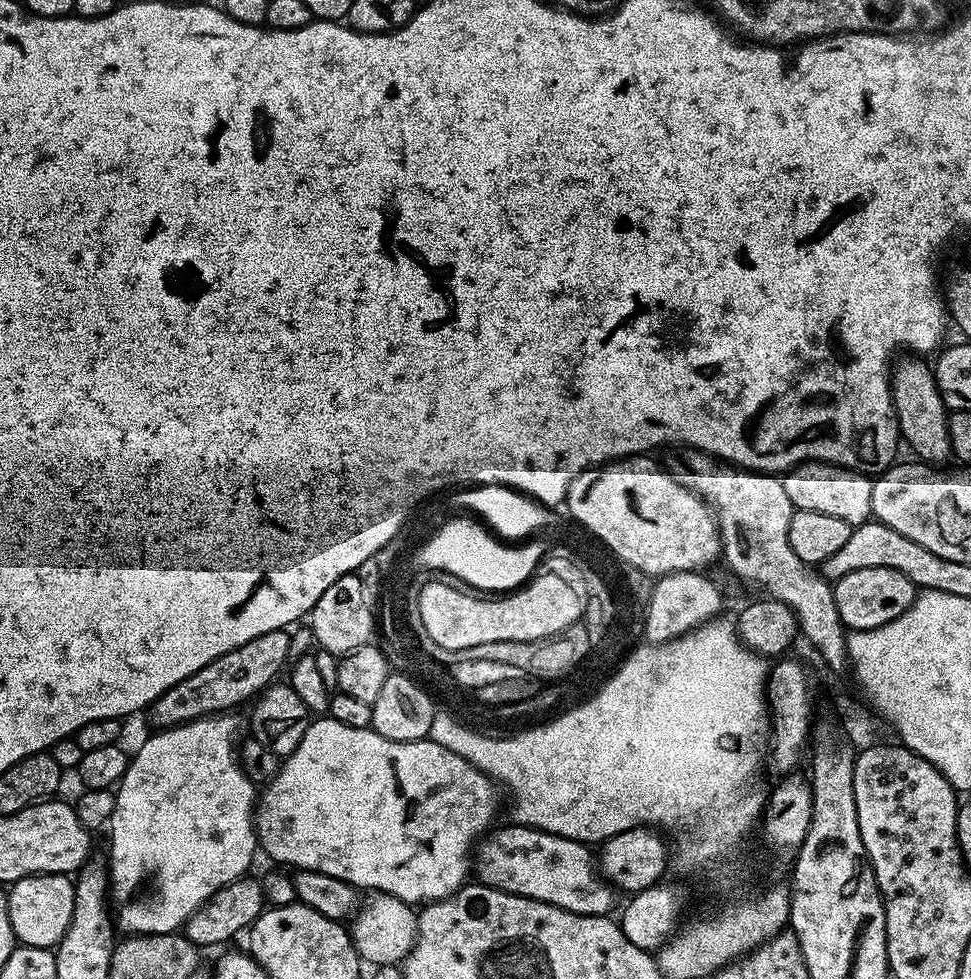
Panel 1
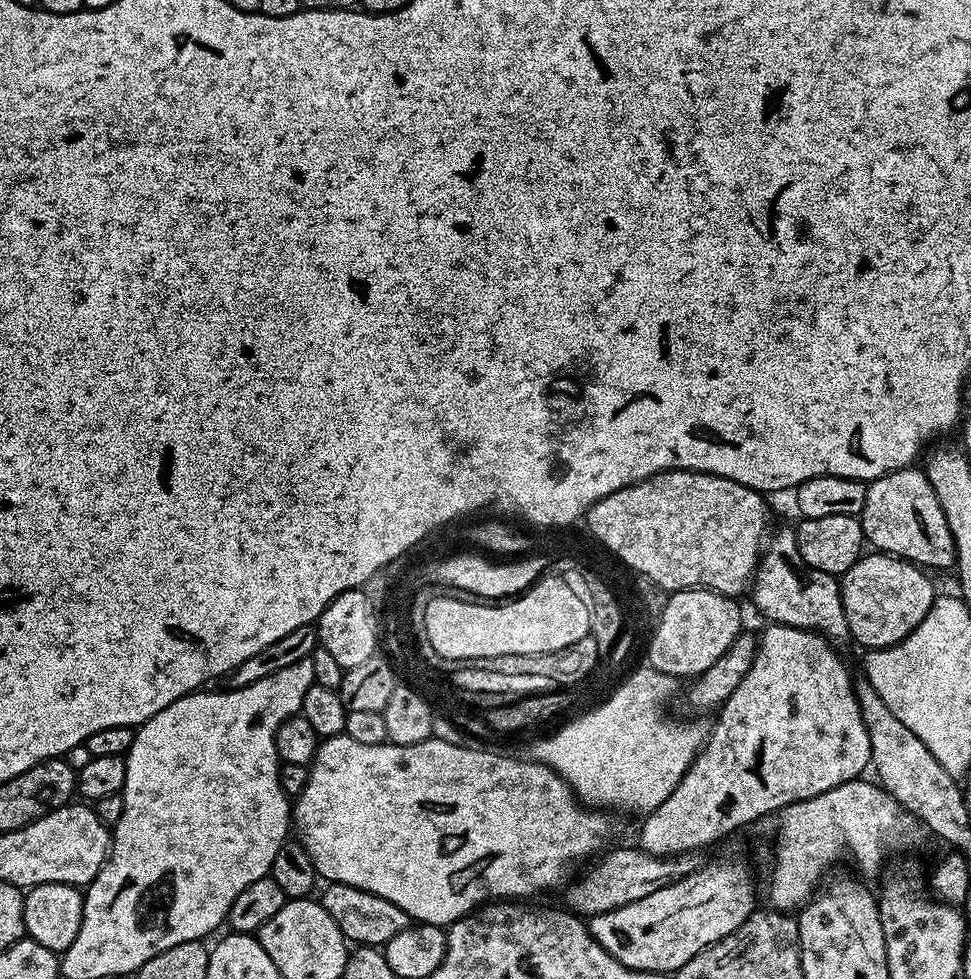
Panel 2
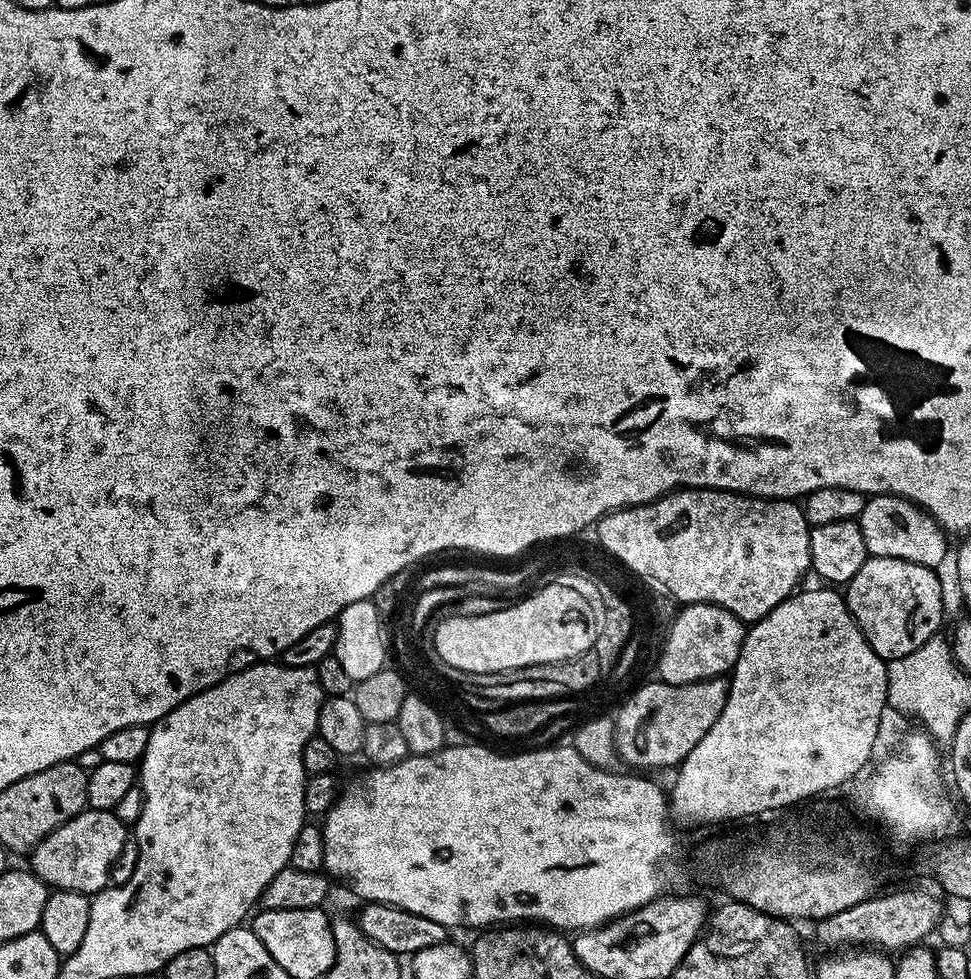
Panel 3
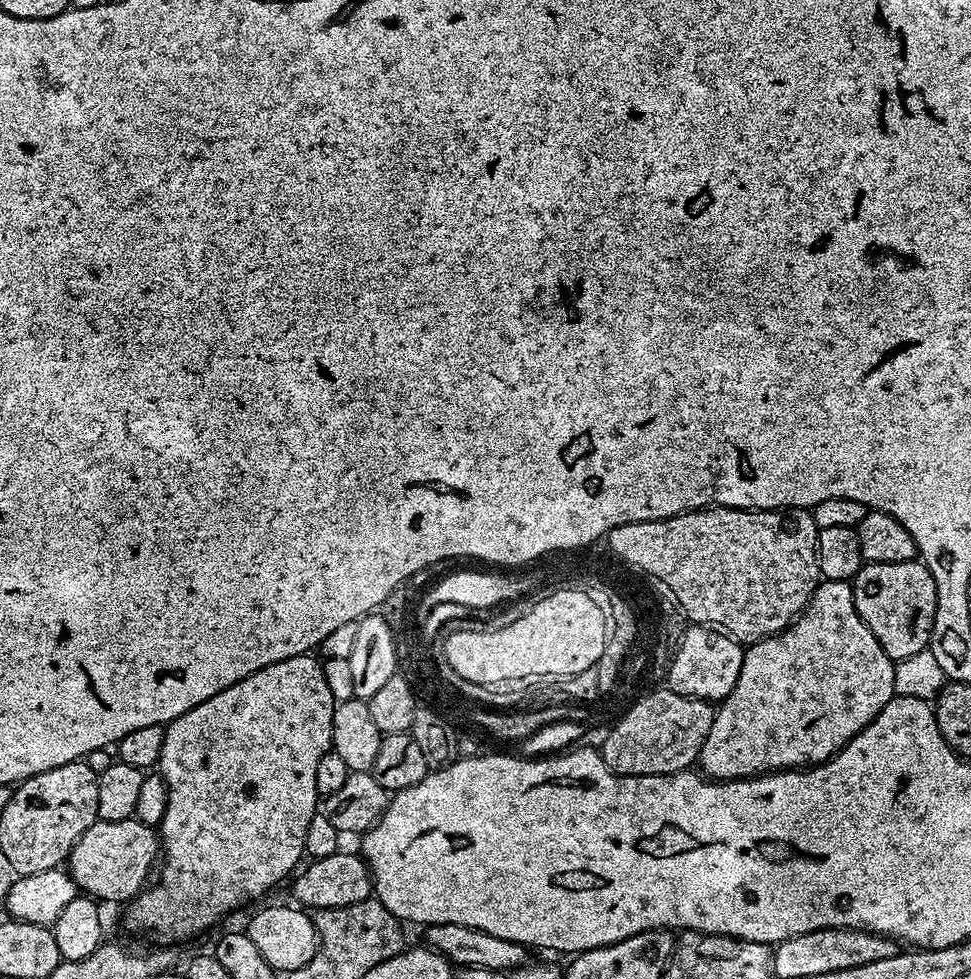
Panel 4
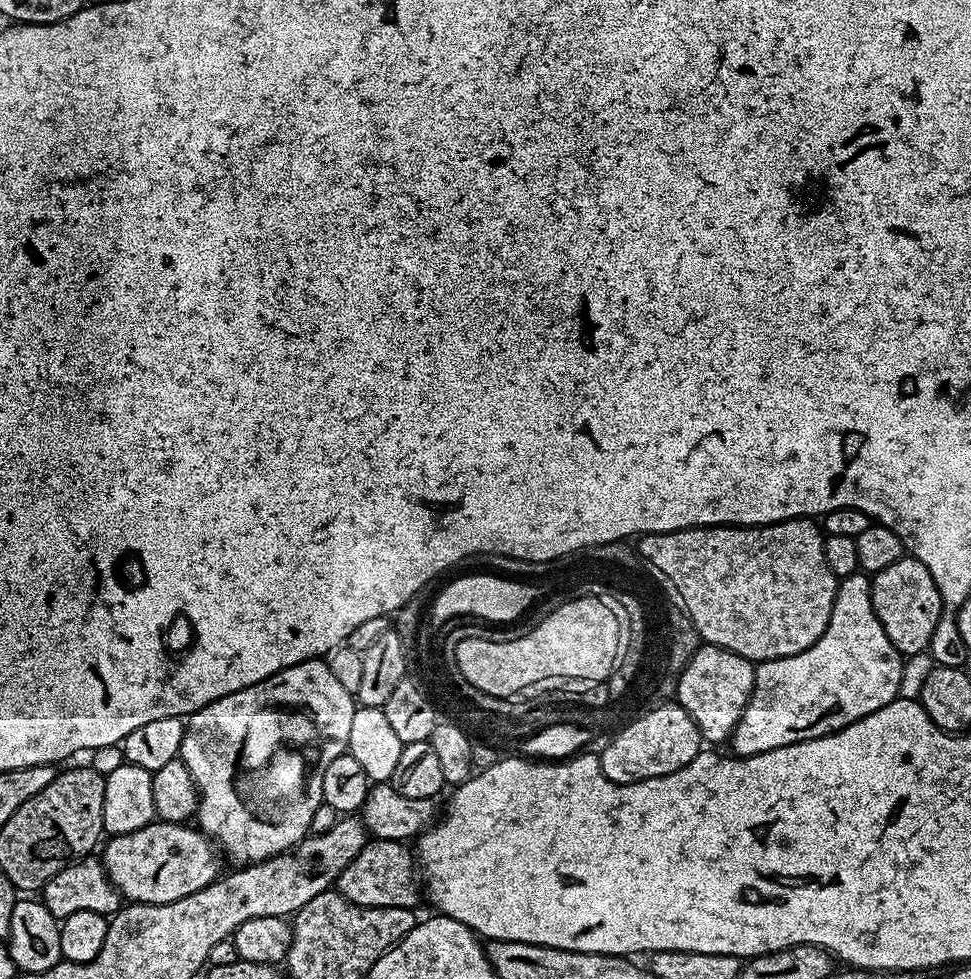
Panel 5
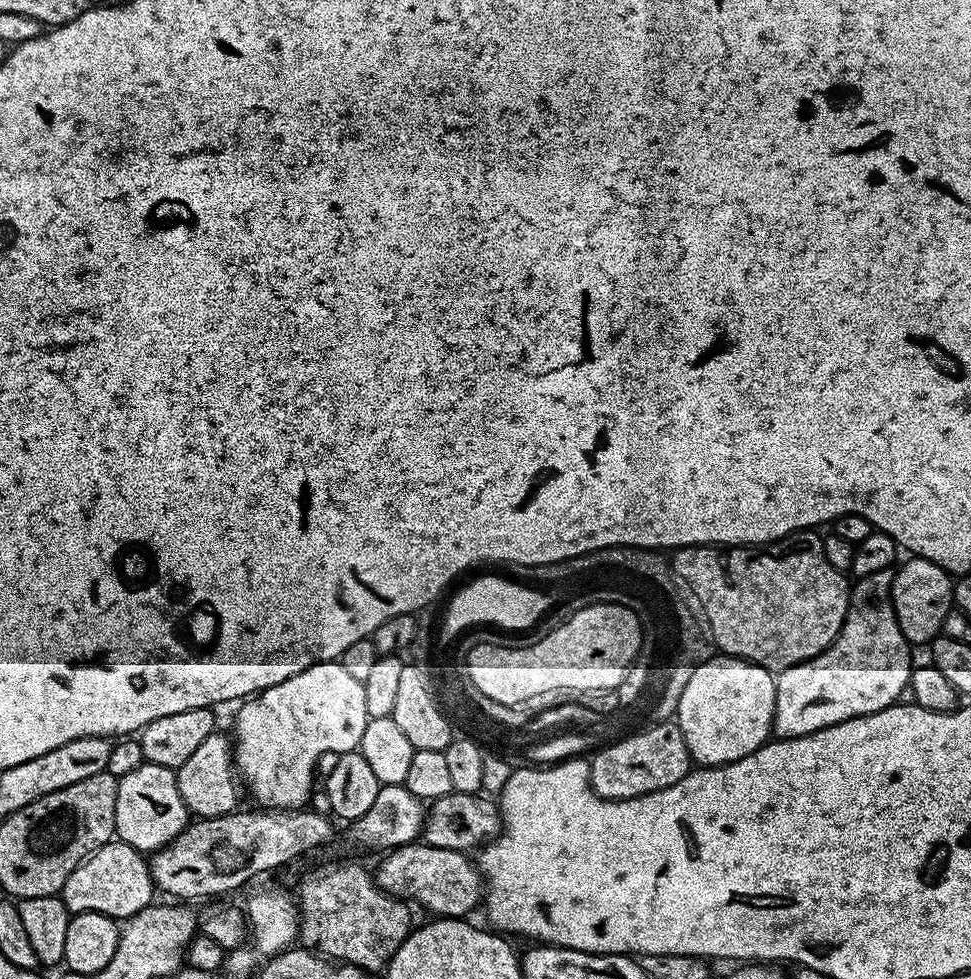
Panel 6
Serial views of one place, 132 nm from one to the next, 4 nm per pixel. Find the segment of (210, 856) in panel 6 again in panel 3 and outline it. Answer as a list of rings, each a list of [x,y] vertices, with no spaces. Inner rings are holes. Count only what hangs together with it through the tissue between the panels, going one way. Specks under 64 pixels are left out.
[[[85,808],[74,818],[70,818],[62,826],[58,826],[38,846],[30,853],[30,871],[38,877],[42,883],[48,885],[49,889],[62,892],[83,892],[85,894],[95,894],[102,889],[109,887],[112,876],[112,867],[120,860],[120,855],[124,852],[124,847],[130,844],[129,825],[123,824],[115,811],[107,812],[97,808]]]

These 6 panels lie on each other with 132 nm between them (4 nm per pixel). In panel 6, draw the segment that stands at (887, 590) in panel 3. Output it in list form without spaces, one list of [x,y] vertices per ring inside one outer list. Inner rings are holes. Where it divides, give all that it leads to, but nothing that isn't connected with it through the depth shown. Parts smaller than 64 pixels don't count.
[[[912,556],[904,565],[902,564],[895,569],[892,578],[894,614],[909,645],[927,645],[941,635],[946,614],[953,611],[954,580],[945,568],[921,556]]]

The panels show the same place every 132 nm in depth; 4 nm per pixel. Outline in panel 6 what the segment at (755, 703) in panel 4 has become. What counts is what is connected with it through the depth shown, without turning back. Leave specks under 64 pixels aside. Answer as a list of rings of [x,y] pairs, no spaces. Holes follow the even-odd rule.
[[[892,568],[878,570],[878,574],[861,576],[851,585],[848,597],[848,613],[836,641],[822,654],[804,660],[800,664],[782,670],[776,676],[776,697],[774,698],[773,733],[779,739],[805,736],[814,730],[846,722],[855,716],[874,714],[896,703],[898,694],[909,687],[912,679],[913,649],[898,626],[898,618],[892,605]]]

